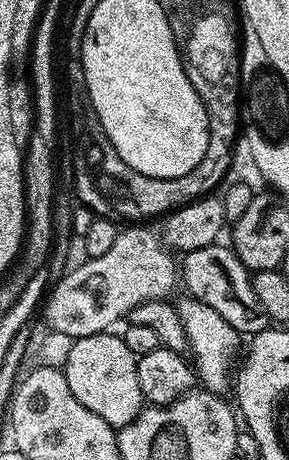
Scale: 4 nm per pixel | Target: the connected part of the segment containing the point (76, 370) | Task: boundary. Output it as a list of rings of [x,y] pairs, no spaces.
[[[116,332],[77,338],[62,367],[66,384],[70,384],[70,392],[74,392],[82,408],[90,408],[94,416],[102,416],[102,420],[113,428],[125,426],[133,422],[146,405],[142,388],[138,388],[137,357],[130,348],[126,348],[123,337]]]

